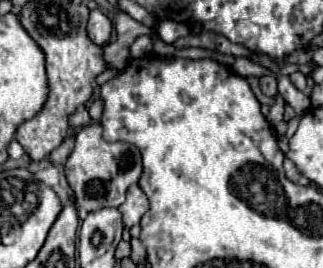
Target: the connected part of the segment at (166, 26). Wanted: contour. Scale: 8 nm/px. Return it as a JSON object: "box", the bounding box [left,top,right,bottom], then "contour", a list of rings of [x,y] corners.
{"box":[156,20,190,43],"contour":[[[163,20],[158,22],[156,30],[159,34],[159,37],[166,43],[174,43],[178,36],[187,35],[190,33],[190,30],[185,23],[178,23],[172,20]]]}

